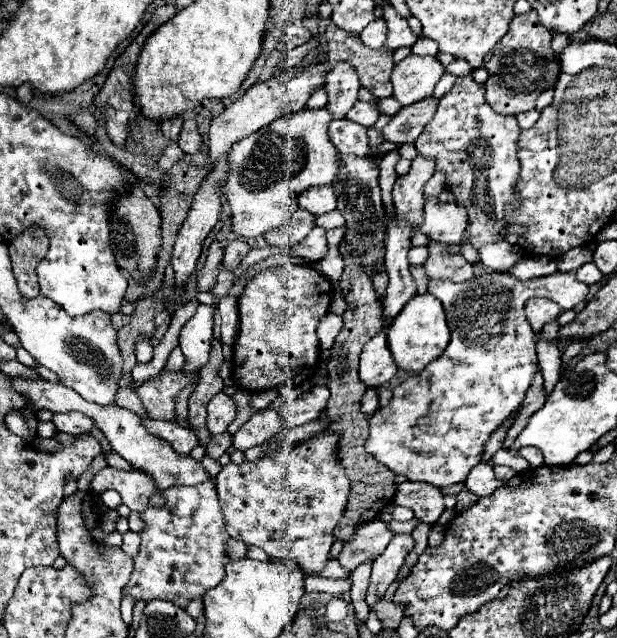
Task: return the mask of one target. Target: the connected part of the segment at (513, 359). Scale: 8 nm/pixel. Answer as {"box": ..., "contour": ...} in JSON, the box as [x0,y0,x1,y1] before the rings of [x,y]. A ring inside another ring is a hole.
{"box":[365,271,589,487],"contour":[[[555,271],[553,275],[547,275],[547,277],[537,277],[537,279],[529,279],[529,281],[519,281],[515,277],[511,277],[509,273],[481,273],[481,275],[475,275],[473,279],[469,281],[463,281],[463,283],[453,283],[453,281],[447,281],[447,279],[437,279],[437,281],[429,281],[429,293],[439,297],[439,301],[443,303],[445,307],[445,313],[447,313],[447,323],[449,323],[449,329],[451,329],[451,343],[447,345],[447,349],[443,351],[443,355],[435,361],[431,361],[431,365],[427,365],[421,373],[409,377],[407,381],[403,381],[401,385],[397,385],[393,389],[393,399],[375,411],[375,415],[369,419],[371,423],[371,435],[369,435],[369,441],[365,443],[367,447],[367,453],[373,455],[379,463],[387,465],[393,473],[401,473],[405,475],[409,481],[425,481],[425,483],[431,483],[435,487],[447,487],[447,485],[455,485],[455,483],[447,483],[447,471],[471,471],[479,461],[481,461],[481,455],[483,455],[483,447],[485,443],[489,441],[491,433],[509,417],[509,413],[519,407],[525,399],[525,393],[533,381],[533,375],[535,375],[535,333],[531,331],[529,323],[527,323],[527,317],[525,317],[525,303],[527,299],[531,297],[545,297],[545,299],[551,299],[555,301],[557,305],[563,305],[563,309],[575,309],[577,305],[585,303],[587,301],[587,293],[589,293],[589,285],[577,281],[575,277],[575,271],[569,271],[569,273],[561,273],[561,271]]]}

